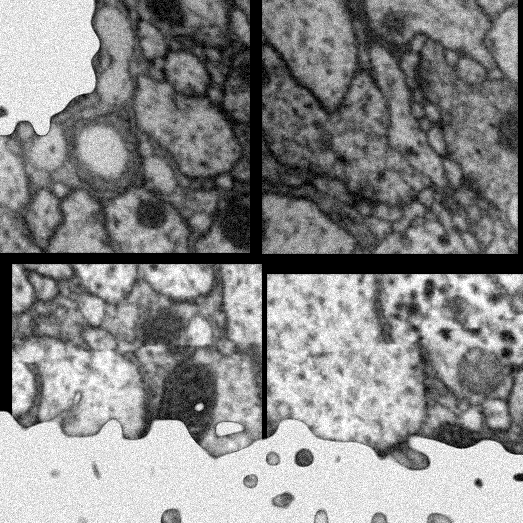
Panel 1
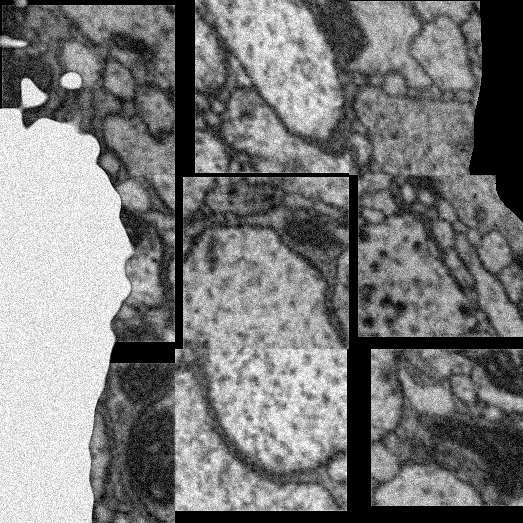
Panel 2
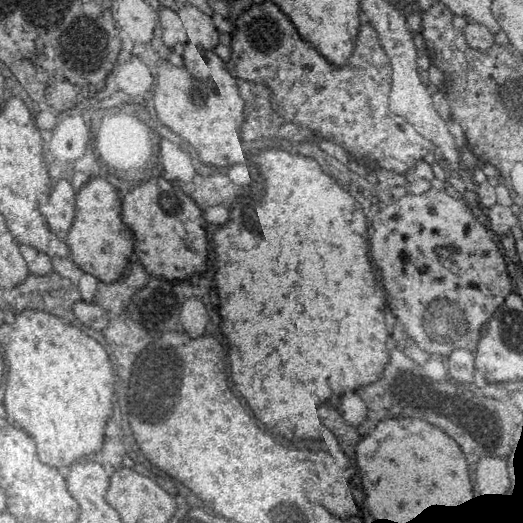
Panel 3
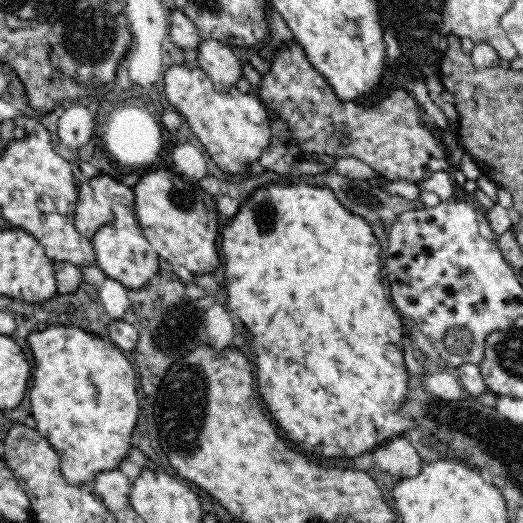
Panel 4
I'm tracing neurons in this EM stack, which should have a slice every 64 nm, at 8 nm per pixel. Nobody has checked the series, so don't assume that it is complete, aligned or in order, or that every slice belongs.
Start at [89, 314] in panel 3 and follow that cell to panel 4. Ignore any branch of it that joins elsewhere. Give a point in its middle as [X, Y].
[125, 337]

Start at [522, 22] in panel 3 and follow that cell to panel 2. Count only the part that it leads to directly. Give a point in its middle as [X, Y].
[442, 48]

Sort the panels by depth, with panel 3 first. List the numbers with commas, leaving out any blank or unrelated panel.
3, 1, 4, 2

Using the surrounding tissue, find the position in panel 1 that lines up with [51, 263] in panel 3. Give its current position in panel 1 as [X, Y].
[56, 283]

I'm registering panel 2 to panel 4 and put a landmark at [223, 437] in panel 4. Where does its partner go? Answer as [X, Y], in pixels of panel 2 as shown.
[175, 450]

